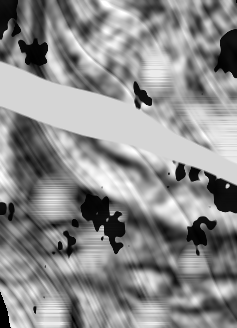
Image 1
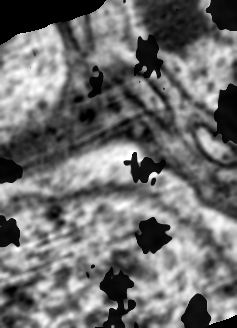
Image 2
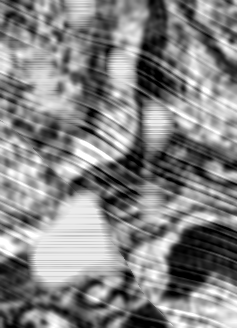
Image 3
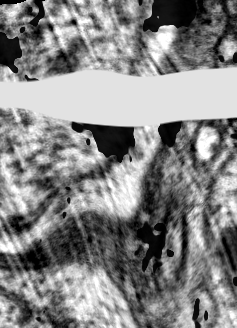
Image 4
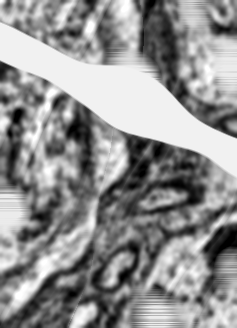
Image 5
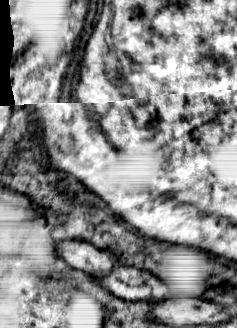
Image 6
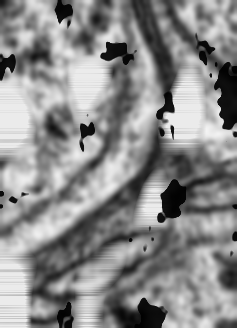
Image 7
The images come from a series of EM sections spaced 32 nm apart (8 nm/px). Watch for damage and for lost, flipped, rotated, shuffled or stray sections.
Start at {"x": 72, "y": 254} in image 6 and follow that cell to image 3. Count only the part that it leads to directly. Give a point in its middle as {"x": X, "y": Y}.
{"x": 101, "y": 293}

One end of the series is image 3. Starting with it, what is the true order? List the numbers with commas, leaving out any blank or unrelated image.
3, 5, 2, 4, 1, 7, 6

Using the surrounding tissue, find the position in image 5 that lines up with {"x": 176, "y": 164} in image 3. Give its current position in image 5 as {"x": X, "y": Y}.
{"x": 182, "y": 155}

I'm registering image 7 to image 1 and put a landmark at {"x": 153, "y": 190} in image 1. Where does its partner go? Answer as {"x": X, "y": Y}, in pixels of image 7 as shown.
{"x": 79, "y": 190}

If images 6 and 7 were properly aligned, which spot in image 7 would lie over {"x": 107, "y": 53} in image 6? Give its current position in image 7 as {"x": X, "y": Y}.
{"x": 136, "y": 65}

